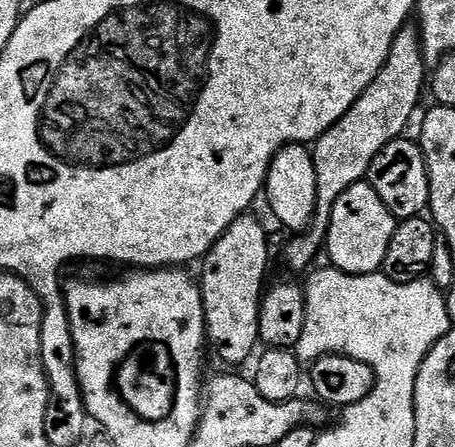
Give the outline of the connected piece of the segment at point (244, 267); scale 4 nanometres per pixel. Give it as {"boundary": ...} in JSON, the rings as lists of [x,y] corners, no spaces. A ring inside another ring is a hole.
{"boundary":[[[244,213],[232,222],[227,231],[216,241],[212,249],[204,255],[200,274],[198,273],[198,285],[200,295],[204,301],[204,328],[206,342],[212,350],[225,362],[225,367],[240,368],[248,357],[253,357],[252,349],[260,342],[260,299],[266,289],[264,277],[268,274],[268,238],[263,226],[254,214]]]}

